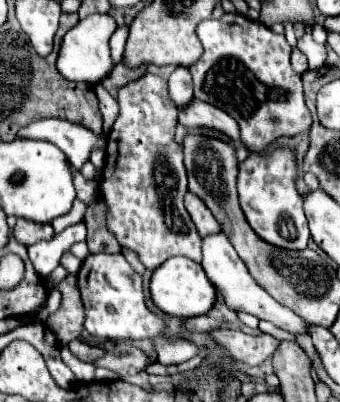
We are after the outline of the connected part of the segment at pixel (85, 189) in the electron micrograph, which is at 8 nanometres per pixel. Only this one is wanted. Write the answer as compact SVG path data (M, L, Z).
M74 172L74 186L78 190L78 200L84 202L86 206L98 198L98 182L86 180L82 174Z

